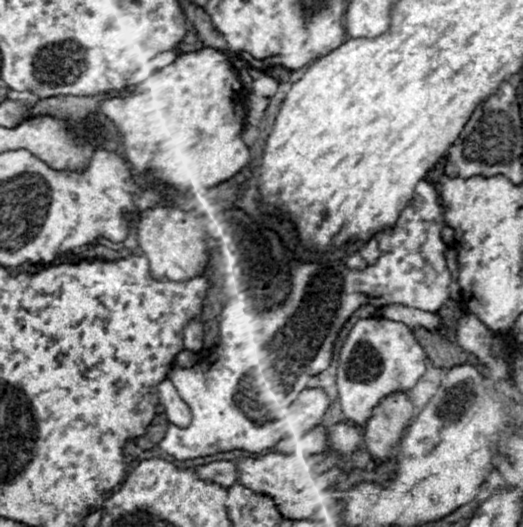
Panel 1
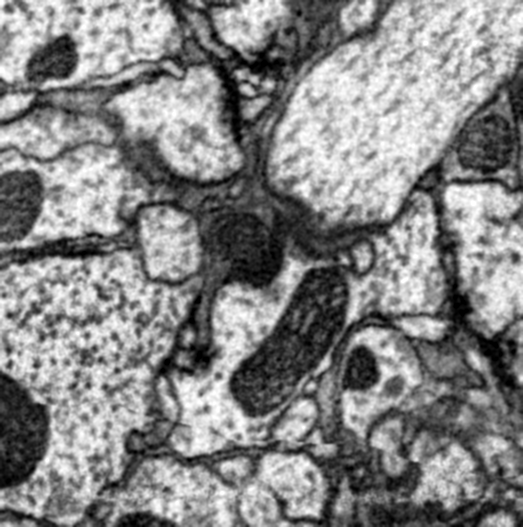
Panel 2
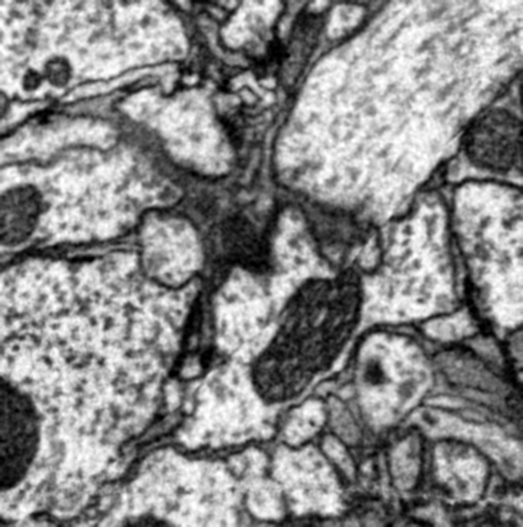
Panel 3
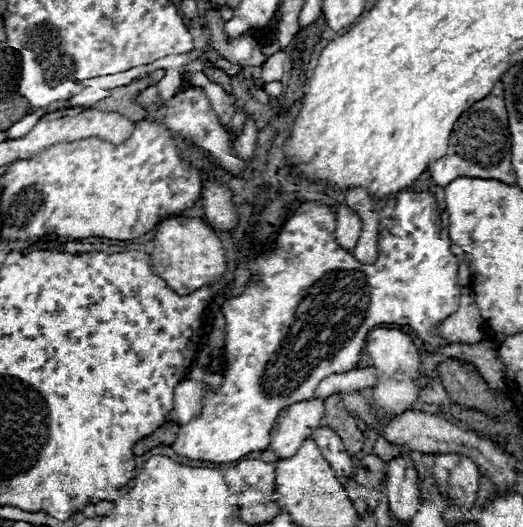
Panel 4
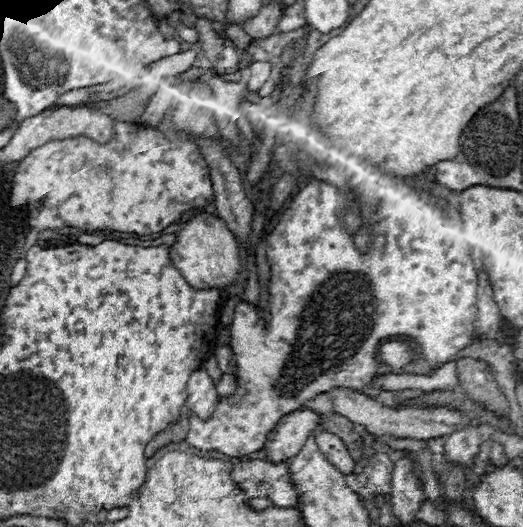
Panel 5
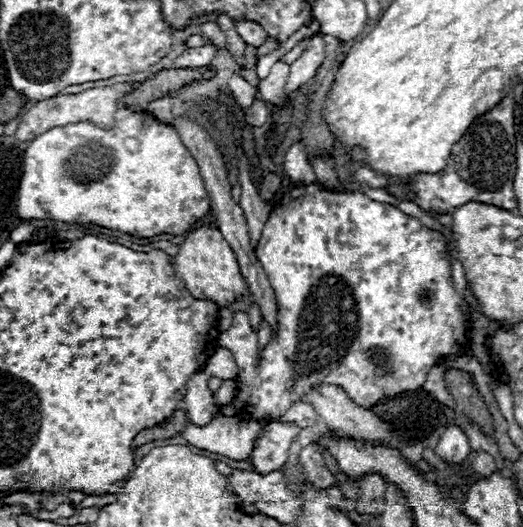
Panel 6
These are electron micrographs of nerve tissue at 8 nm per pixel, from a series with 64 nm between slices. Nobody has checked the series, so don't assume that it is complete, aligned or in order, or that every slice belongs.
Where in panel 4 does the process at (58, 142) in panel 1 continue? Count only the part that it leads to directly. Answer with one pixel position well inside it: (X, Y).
(71, 124)

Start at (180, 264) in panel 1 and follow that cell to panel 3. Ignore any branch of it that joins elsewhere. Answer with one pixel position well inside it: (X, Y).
(173, 251)

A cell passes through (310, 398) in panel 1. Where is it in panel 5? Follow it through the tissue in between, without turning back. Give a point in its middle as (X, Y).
(293, 431)

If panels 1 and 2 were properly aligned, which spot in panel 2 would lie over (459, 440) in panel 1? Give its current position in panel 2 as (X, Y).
(455, 443)

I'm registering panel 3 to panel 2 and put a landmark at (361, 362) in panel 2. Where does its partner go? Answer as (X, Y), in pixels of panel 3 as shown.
(371, 363)

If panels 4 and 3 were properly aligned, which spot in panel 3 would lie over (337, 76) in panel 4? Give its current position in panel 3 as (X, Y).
(332, 85)

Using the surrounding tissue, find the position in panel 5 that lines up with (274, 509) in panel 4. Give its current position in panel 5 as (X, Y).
(280, 505)

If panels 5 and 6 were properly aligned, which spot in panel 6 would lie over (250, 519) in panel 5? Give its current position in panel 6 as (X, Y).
(241, 523)

